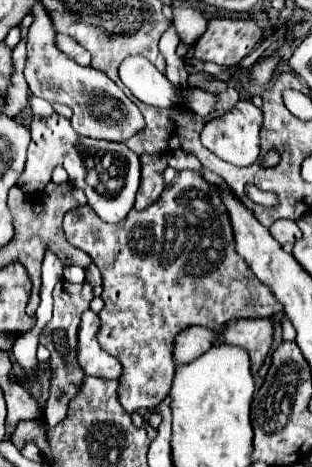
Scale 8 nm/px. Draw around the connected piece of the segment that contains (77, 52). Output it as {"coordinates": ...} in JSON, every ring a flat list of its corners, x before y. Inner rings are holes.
{"coordinates":[[58,34,56,44,58,44,58,48,60,48,68,58,72,58,74,62,78,62,80,66,90,66,90,52,86,52,86,48,82,48,74,38,64,36,64,34]]}

